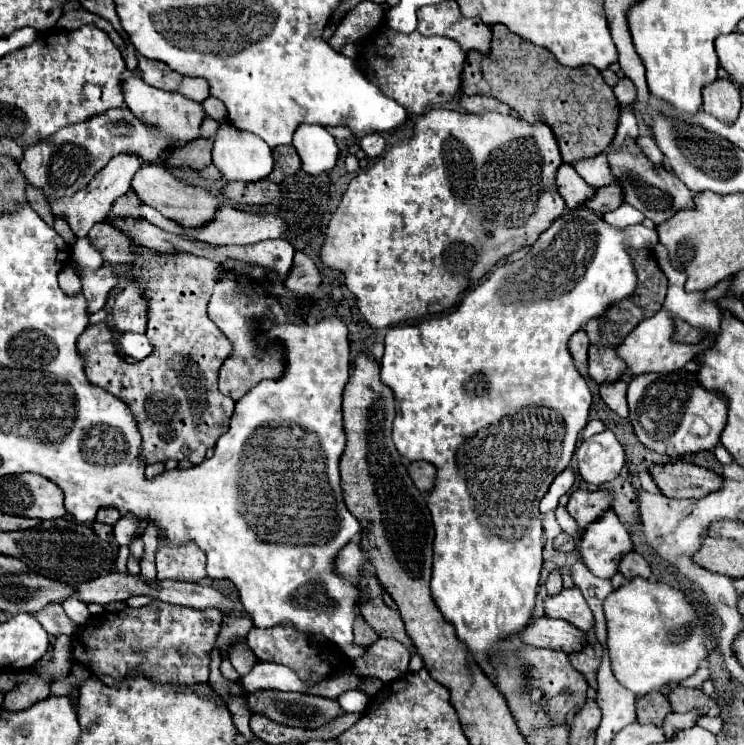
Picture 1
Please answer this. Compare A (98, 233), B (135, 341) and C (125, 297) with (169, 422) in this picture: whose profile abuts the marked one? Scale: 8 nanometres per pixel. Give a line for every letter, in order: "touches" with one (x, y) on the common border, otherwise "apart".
A: touches (129, 251)
B: touches (151, 345)
C: touches (144, 300)

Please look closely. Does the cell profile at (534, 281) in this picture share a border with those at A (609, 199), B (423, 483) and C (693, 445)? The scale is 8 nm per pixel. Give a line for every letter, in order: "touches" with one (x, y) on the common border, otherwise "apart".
A: touches (603, 214)
B: touches (429, 463)
C: touches (657, 371)

